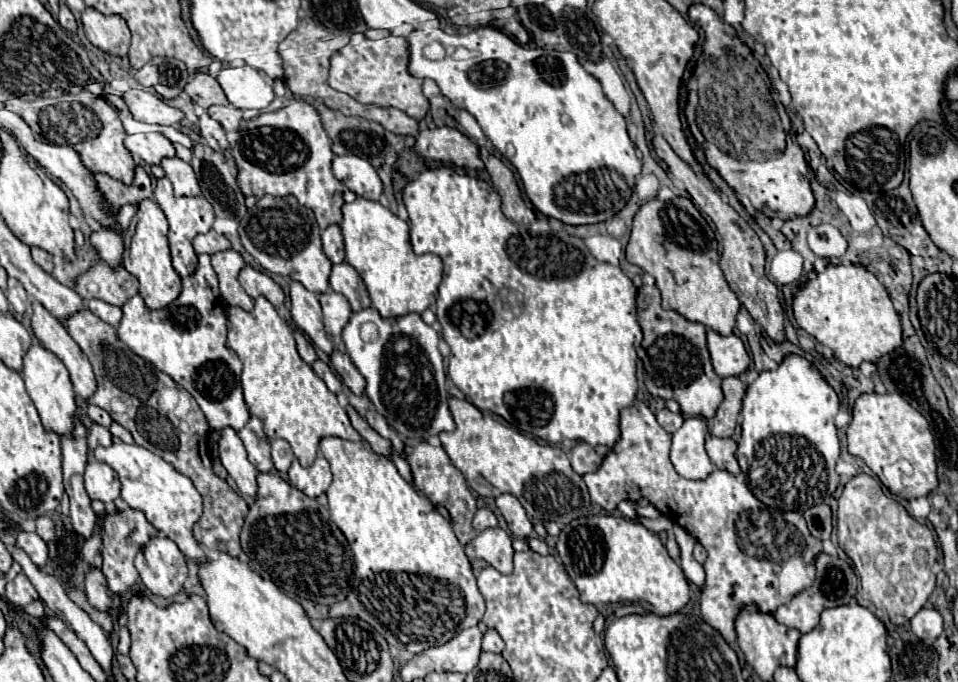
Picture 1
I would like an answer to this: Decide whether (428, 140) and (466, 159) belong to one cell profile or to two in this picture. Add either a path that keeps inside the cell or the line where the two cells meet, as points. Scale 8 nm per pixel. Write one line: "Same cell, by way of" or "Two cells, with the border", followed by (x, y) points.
Same cell, by way of (447, 146)

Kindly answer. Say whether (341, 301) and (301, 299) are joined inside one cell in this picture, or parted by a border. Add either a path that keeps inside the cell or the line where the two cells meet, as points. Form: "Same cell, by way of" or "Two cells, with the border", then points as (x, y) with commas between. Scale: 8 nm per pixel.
Two cells, with the border (317, 294), (322, 308), (322, 321), (324, 327), (326, 328), (326, 331), (329, 331), (330, 335), (333, 335), (337, 340)

